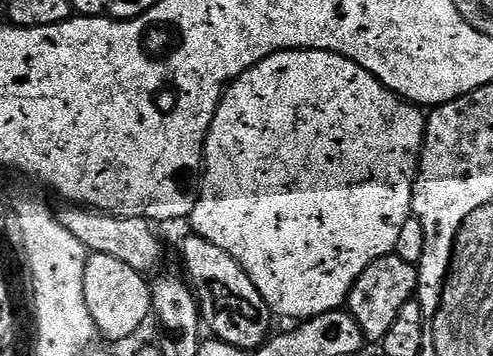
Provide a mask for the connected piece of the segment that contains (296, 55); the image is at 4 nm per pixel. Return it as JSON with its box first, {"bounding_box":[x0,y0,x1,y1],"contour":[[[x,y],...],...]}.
{"bounding_box":[187,48,426,322],"contour":[[[310,48],[272,52],[267,58],[263,58],[263,62],[251,66],[251,70],[228,85],[221,95],[211,130],[205,139],[203,183],[193,212],[187,217],[188,223],[193,223],[192,231],[196,235],[207,238],[207,242],[215,242],[219,250],[227,250],[227,254],[231,254],[235,262],[242,264],[251,282],[255,282],[259,294],[263,294],[263,298],[269,303],[270,312],[278,317],[286,316],[293,320],[289,322],[300,322],[319,314],[338,311],[348,301],[349,291],[355,286],[359,274],[363,274],[363,270],[367,270],[371,262],[392,256],[397,251],[403,222],[413,216],[413,181],[417,178],[421,147],[425,144],[426,119],[426,113],[418,105],[402,100],[392,90],[384,88],[371,73],[363,70],[363,66],[339,54]]]}

